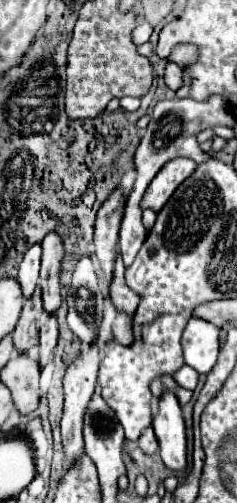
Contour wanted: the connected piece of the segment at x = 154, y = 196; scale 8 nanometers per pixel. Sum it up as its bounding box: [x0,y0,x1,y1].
[142,158,196,214]

